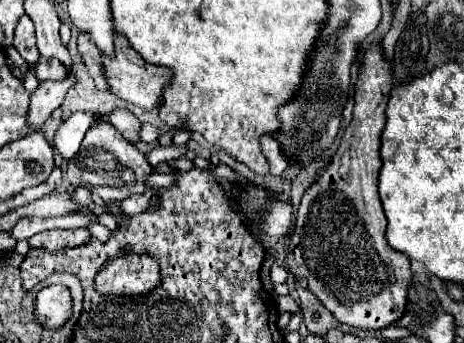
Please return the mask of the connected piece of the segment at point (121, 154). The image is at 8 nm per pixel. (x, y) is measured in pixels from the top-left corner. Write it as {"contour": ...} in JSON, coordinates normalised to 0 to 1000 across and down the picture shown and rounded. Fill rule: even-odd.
{"contour":[[[224,350],[211,356],[203,373],[194,373],[172,426],[172,443],[155,466],[147,466],[142,490],[142,513],[159,548],[181,542],[211,554],[228,589],[267,583],[280,577],[284,566],[310,566],[319,554],[315,525],[328,501],[332,490],[323,484],[315,449],[306,449],[289,420],[267,408],[267,397],[259,397],[259,385],[250,385],[250,373],[241,373],[241,362]],[[276,490],[289,501],[289,531],[267,525]]]}

